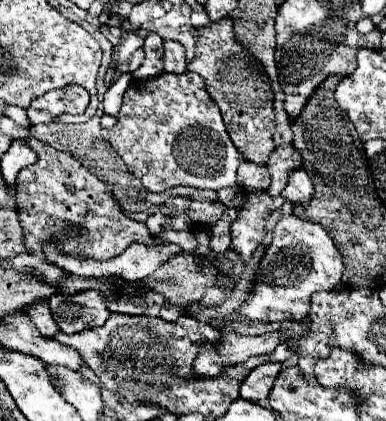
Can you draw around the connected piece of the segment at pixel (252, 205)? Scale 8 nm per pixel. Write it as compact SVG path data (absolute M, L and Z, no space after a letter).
M249 192L245 208L237 210L237 220L231 224L231 244L243 260L251 256L265 234L265 218L279 210L283 196L271 198L267 192Z

